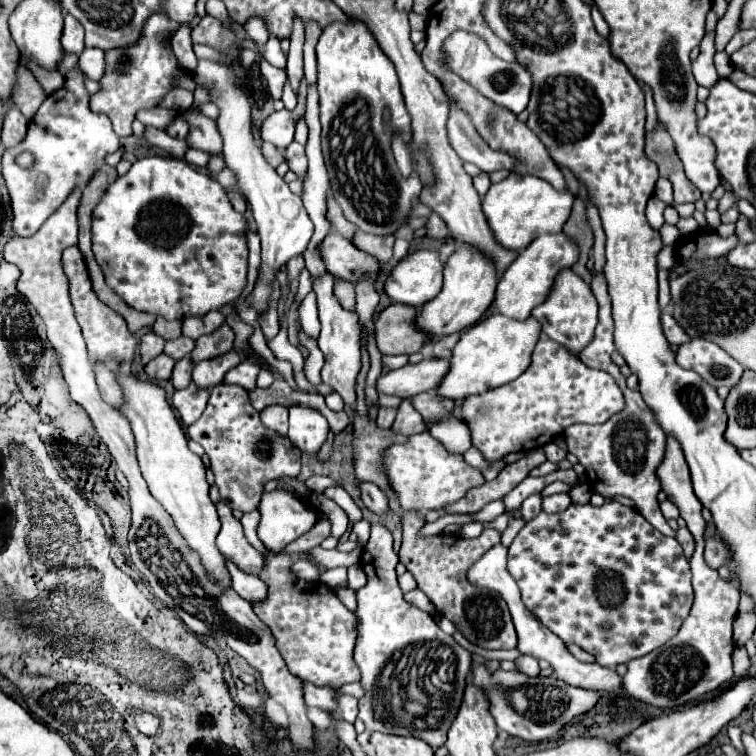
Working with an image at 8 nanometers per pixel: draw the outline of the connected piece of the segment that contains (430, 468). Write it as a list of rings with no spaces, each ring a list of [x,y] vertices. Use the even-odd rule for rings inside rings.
[[[415,434],[403,444],[393,444],[387,450],[385,474],[389,476],[391,486],[399,492],[401,506],[419,512],[443,510],[447,502],[459,500],[469,488],[485,482],[477,468],[465,464],[461,454],[449,454],[431,434]]]

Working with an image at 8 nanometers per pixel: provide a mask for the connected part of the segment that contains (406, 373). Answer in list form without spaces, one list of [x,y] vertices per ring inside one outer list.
[[[425,358],[419,364],[407,364],[403,368],[391,370],[389,374],[381,374],[377,380],[377,392],[393,394],[401,400],[411,398],[415,394],[437,388],[437,382],[441,382],[447,368],[447,360],[437,358]]]

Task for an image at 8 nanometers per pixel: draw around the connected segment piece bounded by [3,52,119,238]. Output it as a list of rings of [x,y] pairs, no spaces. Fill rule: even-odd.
[[[63,52],[63,58],[57,64],[57,70],[65,78],[63,88],[59,88],[59,90],[55,90],[53,94],[47,96],[47,100],[41,104],[41,108],[37,110],[37,114],[29,122],[25,138],[17,146],[7,148],[5,154],[3,154],[3,178],[5,178],[7,190],[9,190],[11,210],[13,210],[13,222],[11,222],[11,226],[13,226],[13,232],[17,236],[21,236],[21,238],[33,236],[41,228],[41,224],[69,198],[69,194],[75,188],[85,186],[91,180],[91,176],[95,174],[95,170],[99,168],[99,164],[103,164],[103,160],[109,154],[113,154],[115,150],[119,150],[119,136],[113,132],[109,116],[93,112],[91,106],[89,106],[89,98],[91,96],[85,90],[85,74],[83,74],[83,70],[79,70],[79,58],[77,58],[77,54]],[[23,150],[29,150],[35,156],[35,166],[31,170],[23,170],[23,168],[19,168],[15,164],[15,156],[19,152],[23,152]]]

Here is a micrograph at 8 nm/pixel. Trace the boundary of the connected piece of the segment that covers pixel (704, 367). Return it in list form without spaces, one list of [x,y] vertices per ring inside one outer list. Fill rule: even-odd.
[[[695,338],[687,344],[681,344],[675,352],[675,362],[681,368],[695,370],[699,376],[703,376],[705,382],[711,386],[735,386],[743,374],[743,366],[739,362],[733,362],[725,350],[721,350],[717,344]]]

